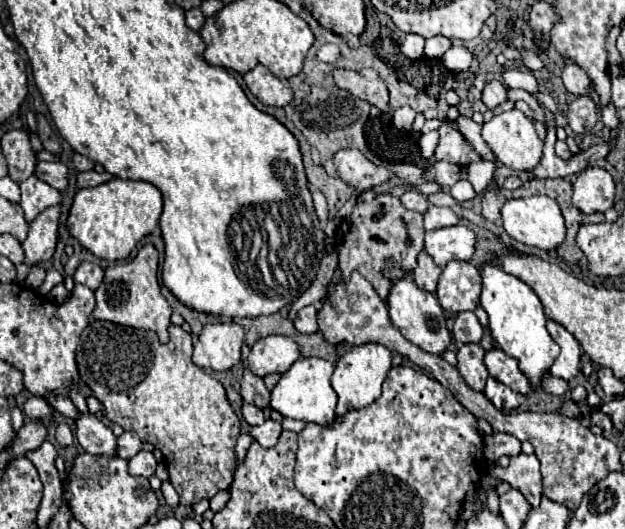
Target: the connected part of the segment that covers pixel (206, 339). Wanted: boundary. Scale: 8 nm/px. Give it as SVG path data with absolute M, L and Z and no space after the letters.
M220 322L220 324L206 324L202 334L198 336L198 346L194 346L194 364L206 370L224 372L230 370L240 362L240 348L244 342L244 328L236 322Z

